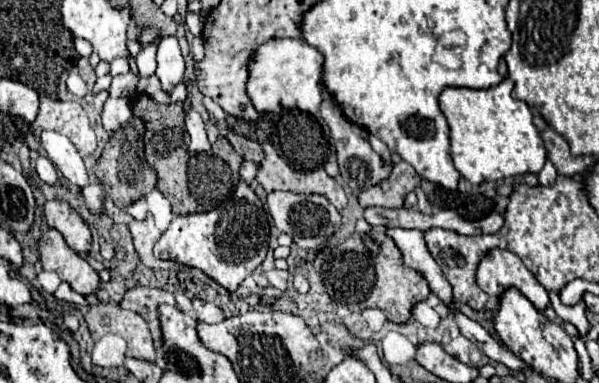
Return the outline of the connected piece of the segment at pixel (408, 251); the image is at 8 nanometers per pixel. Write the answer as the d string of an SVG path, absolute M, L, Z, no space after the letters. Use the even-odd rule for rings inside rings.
M387 227L385 233L395 241L399 251L403 253L405 265L411 267L413 271L421 273L427 279L429 289L441 299L441 303L447 305L449 309L453 309L453 287L441 273L435 259L431 257L431 253L425 245L425 239L423 239L423 231Z

